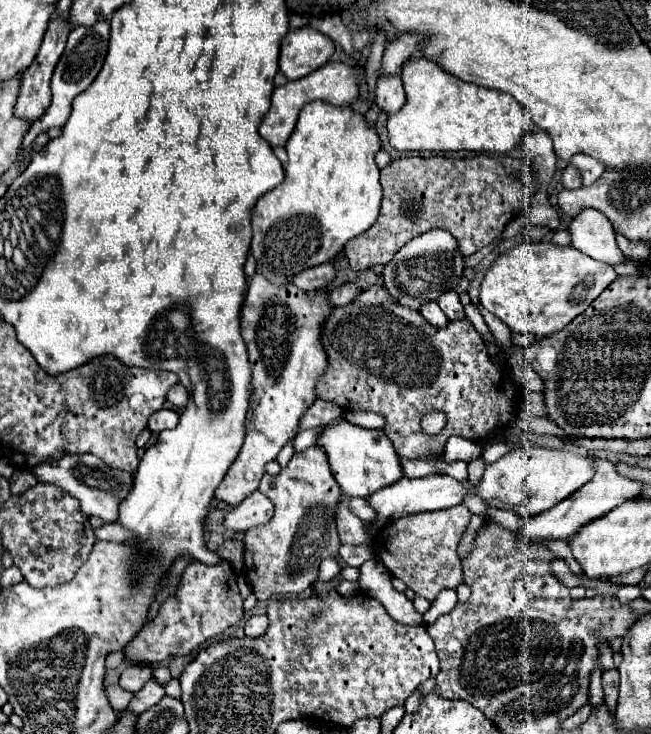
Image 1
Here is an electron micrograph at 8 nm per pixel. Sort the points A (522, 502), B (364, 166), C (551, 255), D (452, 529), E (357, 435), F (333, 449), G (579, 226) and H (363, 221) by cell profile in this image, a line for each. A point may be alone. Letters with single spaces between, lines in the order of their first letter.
A
B H
C
D
E F
G

